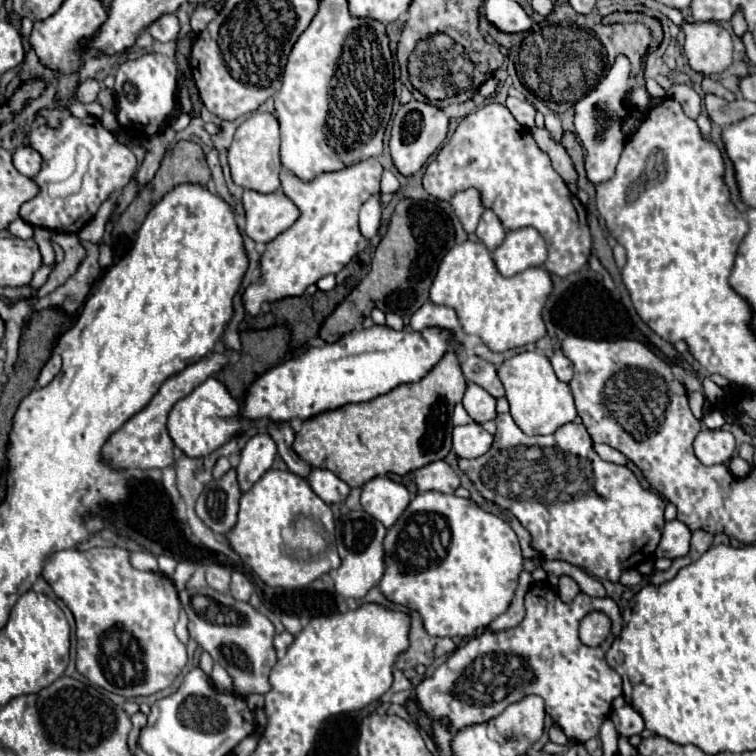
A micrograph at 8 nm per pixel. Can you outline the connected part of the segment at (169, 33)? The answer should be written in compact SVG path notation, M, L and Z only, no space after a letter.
M162 14L158 20L154 20L150 26L148 26L148 32L160 40L160 42L170 42L170 40L176 40L178 38L178 32L180 32L180 24L178 24L178 18L174 14Z

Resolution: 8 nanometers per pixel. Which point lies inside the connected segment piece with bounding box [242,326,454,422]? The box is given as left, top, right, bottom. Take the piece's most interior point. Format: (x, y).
(364, 364)

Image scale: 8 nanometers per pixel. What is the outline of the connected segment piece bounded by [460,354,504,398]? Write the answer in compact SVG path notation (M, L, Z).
M470 354L470 356L464 356L460 366L462 366L462 374L464 374L466 382L474 382L474 384L482 386L494 398L502 398L504 396L502 382L498 380L496 368L490 362L482 360L476 354Z

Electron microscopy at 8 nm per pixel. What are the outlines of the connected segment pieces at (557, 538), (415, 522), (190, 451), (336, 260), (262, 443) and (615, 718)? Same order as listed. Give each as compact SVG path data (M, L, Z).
M500 414L496 416L496 426L498 430L492 448L474 460L458 458L458 468L486 500L510 510L520 520L530 532L532 548L540 558L562 560L602 580L618 582L624 570L636 568L654 556L654 548L658 546L664 528L664 500L656 492L642 488L626 466L604 462L592 450L590 434L582 424L564 424L548 436L526 436L510 414Z
M418 492L396 524L386 532L384 564L386 570L378 582L384 598L408 610L416 610L430 636L466 638L506 612L522 572L522 554L514 530L502 518L484 512L472 500L442 492Z
M208 378L196 386L186 398L178 400L168 416L168 432L174 444L190 458L202 458L212 454L216 448L226 444L244 428L244 418L240 416L240 404L228 394L226 386L216 378Z
M368 158L350 168L316 176L310 184L298 180L292 172L282 168L280 188L300 208L298 220L266 244L260 256L262 282L250 284L244 294L246 316L256 316L262 302L276 302L288 296L302 296L310 284L322 276L336 275L358 252L366 248L366 238L358 230L358 210L374 194L380 192L382 166L376 158Z
M264 432L252 436L246 446L242 448L240 462L238 462L238 482L242 492L250 490L252 484L272 468L272 462L276 458L276 442Z
M628 704L622 706L620 710L612 710L610 720L614 722L616 732L622 736L626 736L626 728L628 728L628 734L640 734L644 728L642 716L634 708L630 708Z

